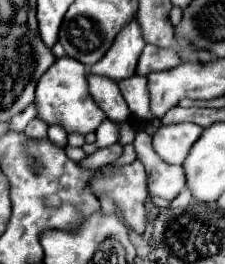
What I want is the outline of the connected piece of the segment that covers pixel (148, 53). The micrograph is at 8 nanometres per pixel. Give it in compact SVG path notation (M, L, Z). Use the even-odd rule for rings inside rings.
M146 45L140 59L138 59L136 73L148 75L152 71L166 71L166 69L172 69L180 63L182 63L182 59L176 55L174 49L158 49L154 45Z

